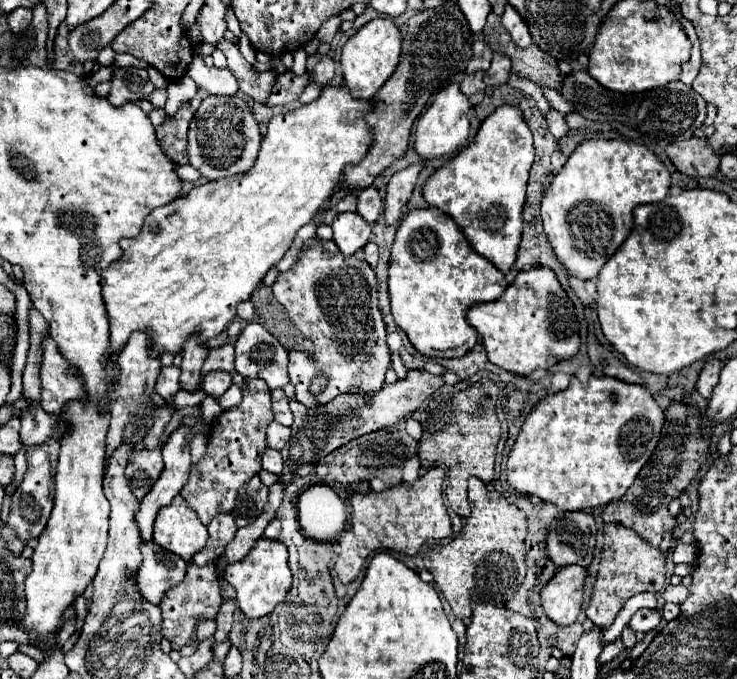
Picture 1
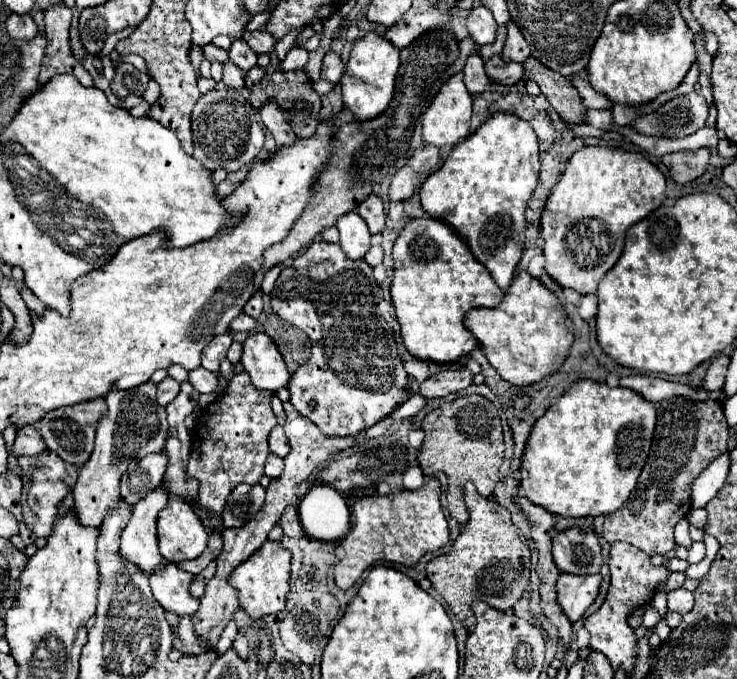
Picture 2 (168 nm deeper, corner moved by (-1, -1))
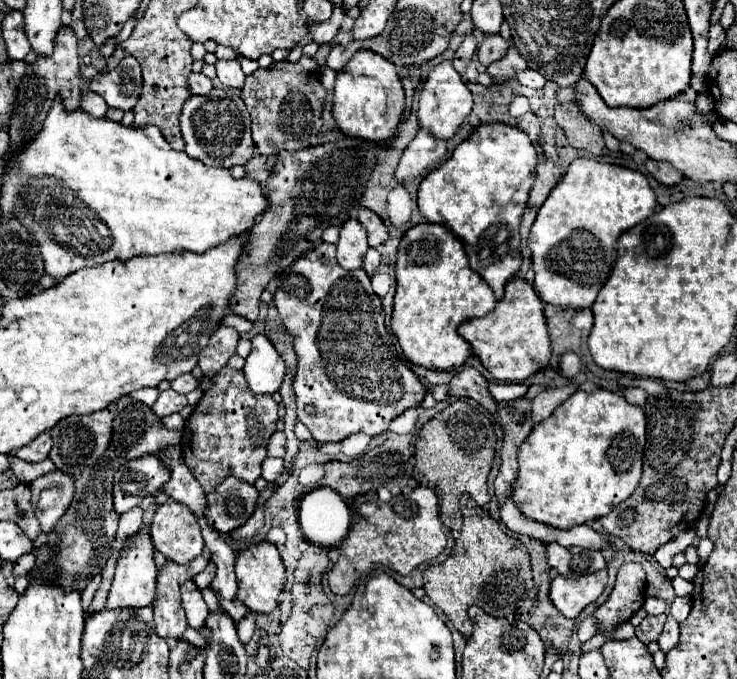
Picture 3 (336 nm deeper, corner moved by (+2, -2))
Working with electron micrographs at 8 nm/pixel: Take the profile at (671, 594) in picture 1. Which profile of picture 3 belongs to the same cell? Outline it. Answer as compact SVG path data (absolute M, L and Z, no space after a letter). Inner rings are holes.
M676 597L674 603L670 605L670 615L672 615L678 623L682 623L682 621L688 617L688 613L690 613L690 599L686 599L686 597Z

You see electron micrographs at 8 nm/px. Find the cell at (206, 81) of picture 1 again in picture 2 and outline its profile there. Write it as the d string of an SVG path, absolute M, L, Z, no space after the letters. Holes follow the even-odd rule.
M227 62L225 68L223 68L223 82L229 86L229 88L235 88L235 90L241 90L245 86L245 74L241 68L237 68L233 62Z

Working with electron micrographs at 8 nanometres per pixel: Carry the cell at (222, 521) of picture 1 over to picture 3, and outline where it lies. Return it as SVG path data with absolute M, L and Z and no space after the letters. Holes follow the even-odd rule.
M200 555L188 565L178 565L174 561L166 561L156 575L156 599L154 599L154 625L160 637L178 639L188 627L186 615L180 601L180 587L184 581L194 579L196 573L204 571L208 565L208 555Z

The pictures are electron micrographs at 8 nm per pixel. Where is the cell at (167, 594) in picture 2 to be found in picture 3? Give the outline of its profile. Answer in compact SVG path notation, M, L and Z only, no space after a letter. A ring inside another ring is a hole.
M186 581L182 585L182 607L186 611L188 625L200 629L204 625L204 621L206 621L208 607L206 607L206 603L204 603L198 587L194 585L194 581Z

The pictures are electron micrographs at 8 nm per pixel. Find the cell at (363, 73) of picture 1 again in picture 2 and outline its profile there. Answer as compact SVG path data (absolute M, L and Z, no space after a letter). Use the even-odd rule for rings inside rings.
M367 32L361 40L357 40L351 48L349 62L345 66L345 74L341 78L343 104L349 108L357 120L371 120L385 110L393 98L395 76L399 68L399 48L391 46L391 42L379 32Z

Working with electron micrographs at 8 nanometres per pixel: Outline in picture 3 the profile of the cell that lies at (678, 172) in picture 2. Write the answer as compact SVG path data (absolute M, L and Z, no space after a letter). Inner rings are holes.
M648 159L646 169L662 185L676 185L676 183L680 183L684 179L684 175L680 175L680 171L676 171L670 163L664 163L664 161Z

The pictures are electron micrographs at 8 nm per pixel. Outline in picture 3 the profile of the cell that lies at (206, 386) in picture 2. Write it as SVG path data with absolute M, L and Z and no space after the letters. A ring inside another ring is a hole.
M186 373L186 375L180 375L180 377L176 377L174 381L170 381L170 389L174 389L176 393L190 393L192 389L196 387L196 377L192 377L190 373Z

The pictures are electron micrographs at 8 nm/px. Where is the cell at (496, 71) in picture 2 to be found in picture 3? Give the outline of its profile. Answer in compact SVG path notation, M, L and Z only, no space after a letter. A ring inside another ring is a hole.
M526 69L522 73L518 73L518 81L530 89L542 89L546 85L546 79L544 75L540 75L538 71L532 71L532 69Z

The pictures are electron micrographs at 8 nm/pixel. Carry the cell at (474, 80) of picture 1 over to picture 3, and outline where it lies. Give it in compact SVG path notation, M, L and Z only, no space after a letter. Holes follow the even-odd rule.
M466 33L464 35L464 41L462 45L458 47L458 51L454 53L454 69L464 73L464 67L470 63L470 59L474 57L474 51L476 51L476 37L472 33Z

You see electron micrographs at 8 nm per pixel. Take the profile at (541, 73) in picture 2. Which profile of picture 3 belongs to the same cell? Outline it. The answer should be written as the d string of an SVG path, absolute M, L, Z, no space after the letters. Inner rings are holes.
M576 103L556 107L556 123L564 129L568 143L576 149L586 149L594 157L604 153L604 139L600 127L590 123Z

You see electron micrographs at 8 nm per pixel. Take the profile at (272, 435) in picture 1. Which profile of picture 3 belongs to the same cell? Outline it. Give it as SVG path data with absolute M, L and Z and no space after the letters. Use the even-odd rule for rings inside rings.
M276 431L268 441L268 457L284 457L286 455L286 435Z

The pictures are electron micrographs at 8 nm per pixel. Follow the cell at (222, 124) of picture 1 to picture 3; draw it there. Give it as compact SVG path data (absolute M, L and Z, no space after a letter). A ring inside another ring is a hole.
M212 89L208 95L192 95L180 115L180 131L184 139L184 151L212 167L246 165L256 147L250 135L250 115L244 101L232 89Z

